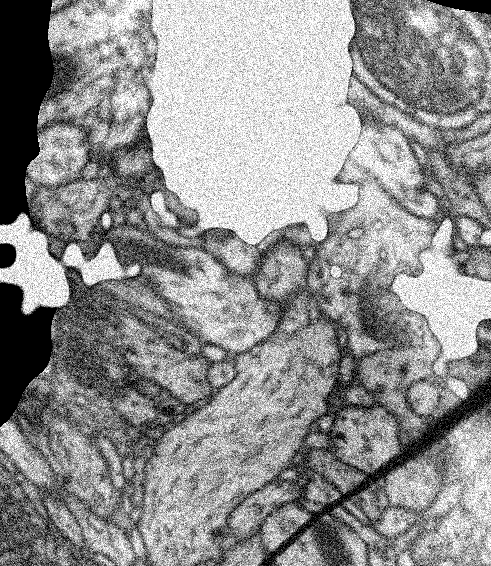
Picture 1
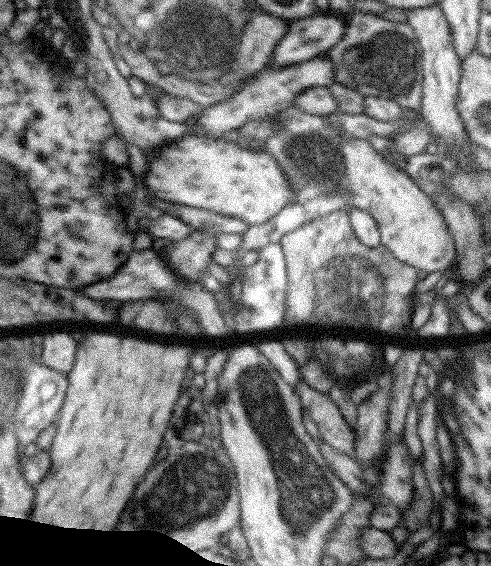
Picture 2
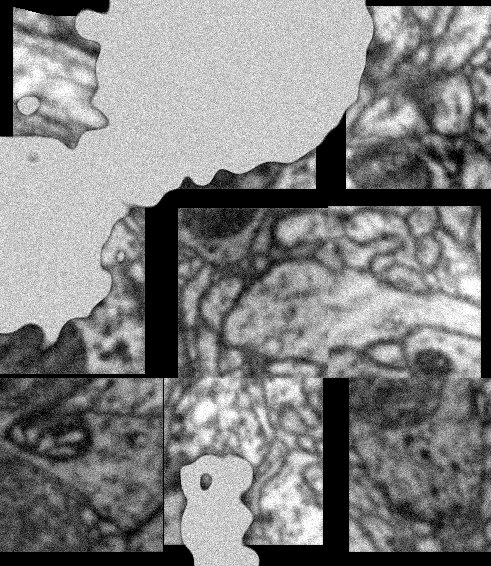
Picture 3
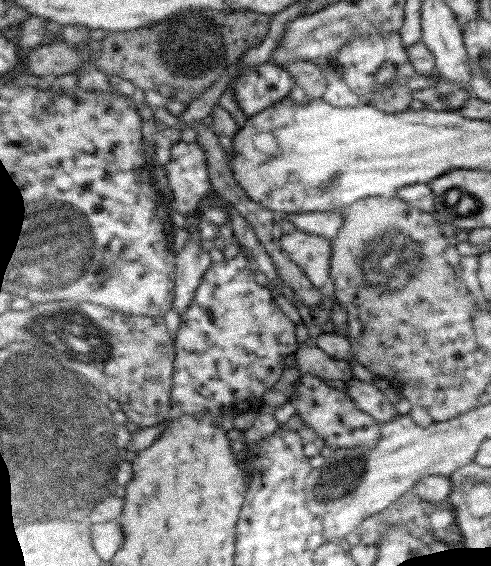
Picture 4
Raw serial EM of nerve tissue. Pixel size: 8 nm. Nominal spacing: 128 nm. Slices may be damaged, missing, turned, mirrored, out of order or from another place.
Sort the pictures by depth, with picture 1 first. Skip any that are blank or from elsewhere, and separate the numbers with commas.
1, 2, 3, 4

